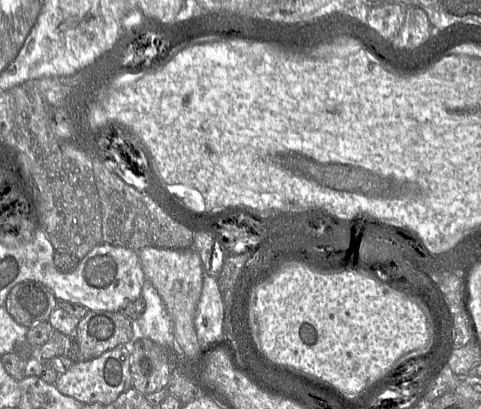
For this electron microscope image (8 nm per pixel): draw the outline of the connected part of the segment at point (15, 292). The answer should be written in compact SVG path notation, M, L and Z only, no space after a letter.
M23 281L9 292L4 307L10 316L27 328L48 321L50 313L57 307L54 294L37 281Z

